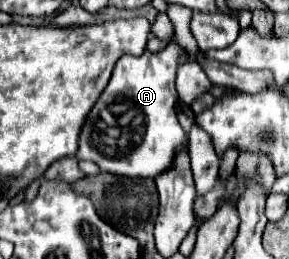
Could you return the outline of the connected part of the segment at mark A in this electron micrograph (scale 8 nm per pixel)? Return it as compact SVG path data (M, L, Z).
M176 42L156 54L146 50L142 56L122 56L108 86L86 116L76 158L92 160L104 172L130 178L154 178L170 168L170 160L186 142L186 132L176 118L178 92L174 86L174 66L182 58L186 52Z

